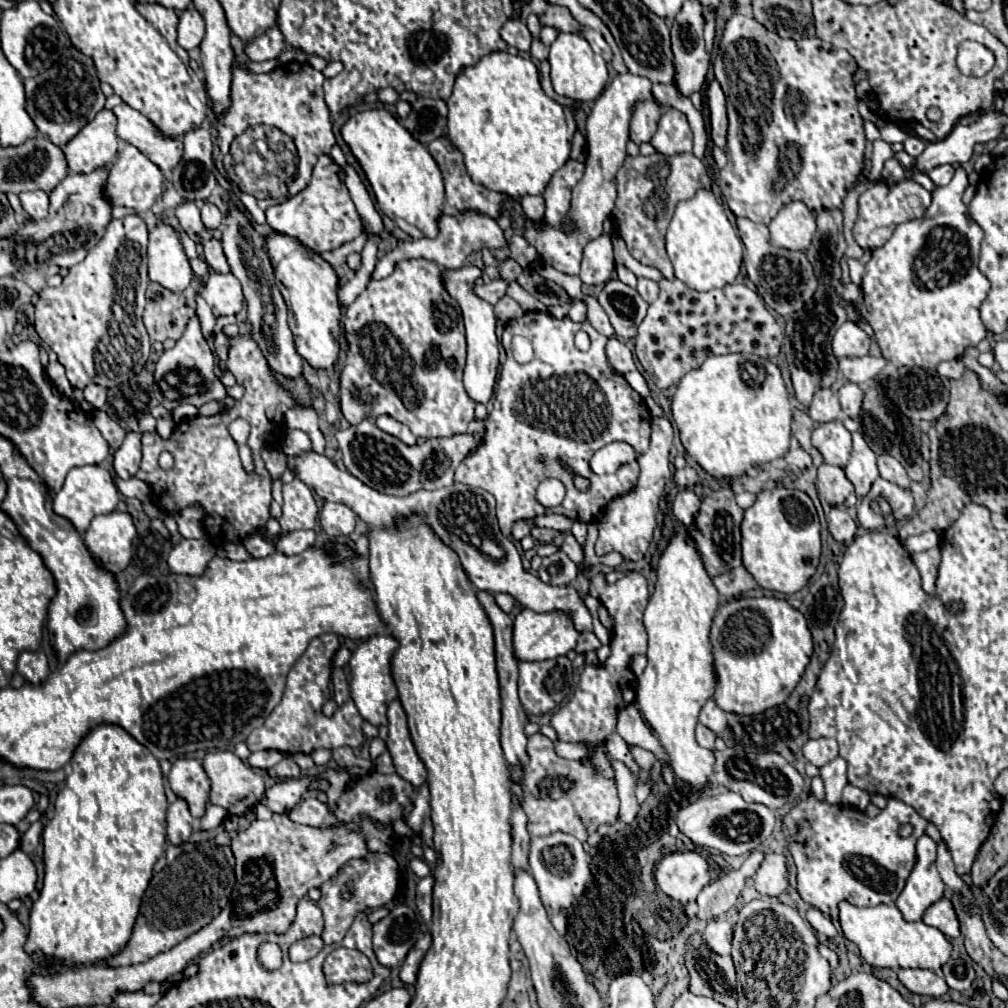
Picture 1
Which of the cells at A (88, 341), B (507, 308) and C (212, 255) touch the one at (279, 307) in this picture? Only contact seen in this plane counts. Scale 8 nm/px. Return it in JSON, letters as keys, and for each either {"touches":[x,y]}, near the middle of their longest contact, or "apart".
{"A":"apart","B":"apart","C":{"touches":[225,256]}}

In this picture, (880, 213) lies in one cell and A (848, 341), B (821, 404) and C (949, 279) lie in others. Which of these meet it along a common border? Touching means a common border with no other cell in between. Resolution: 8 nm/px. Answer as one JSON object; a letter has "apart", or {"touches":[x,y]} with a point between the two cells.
{"A":"apart","B":"apart","C":{"touches":[905,221]}}

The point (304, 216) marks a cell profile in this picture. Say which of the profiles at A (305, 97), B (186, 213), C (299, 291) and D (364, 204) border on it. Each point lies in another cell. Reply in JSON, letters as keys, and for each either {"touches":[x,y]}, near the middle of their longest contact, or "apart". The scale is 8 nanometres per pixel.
{"A":{"touches":[311,176]},"B":"apart","C":{"touches":[297,240]},"D":{"touches":[352,200]}}

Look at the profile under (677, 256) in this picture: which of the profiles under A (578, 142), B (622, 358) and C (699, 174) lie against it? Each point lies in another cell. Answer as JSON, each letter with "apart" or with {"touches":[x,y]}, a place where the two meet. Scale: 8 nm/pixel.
{"A":"apart","B":"apart","C":{"touches":[669,223]}}

